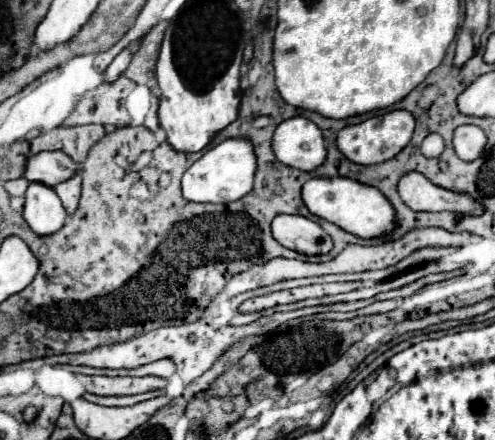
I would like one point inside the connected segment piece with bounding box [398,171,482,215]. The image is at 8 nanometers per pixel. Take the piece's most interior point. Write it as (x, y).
(417, 192)

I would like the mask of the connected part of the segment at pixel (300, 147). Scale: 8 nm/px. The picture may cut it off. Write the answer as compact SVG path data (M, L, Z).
M306 117L282 121L274 131L272 149L280 163L302 171L312 171L326 159L322 131Z

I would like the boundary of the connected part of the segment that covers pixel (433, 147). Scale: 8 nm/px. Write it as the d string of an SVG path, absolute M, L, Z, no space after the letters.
M428 135L422 145L420 145L420 151L426 155L426 157L440 157L440 153L444 151L444 139L440 135Z

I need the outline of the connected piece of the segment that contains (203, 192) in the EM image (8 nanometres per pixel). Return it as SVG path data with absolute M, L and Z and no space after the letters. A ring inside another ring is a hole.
M226 139L206 151L182 177L182 197L194 203L232 203L252 191L256 171L254 147L246 139Z

